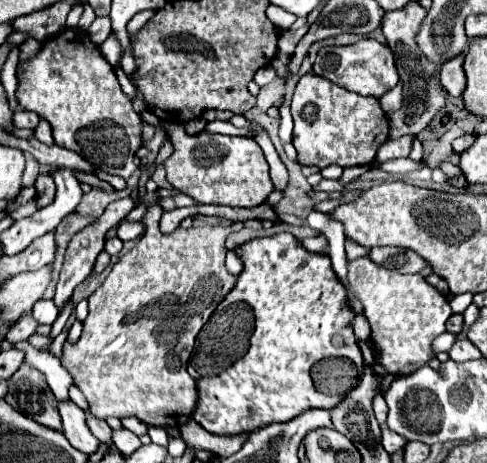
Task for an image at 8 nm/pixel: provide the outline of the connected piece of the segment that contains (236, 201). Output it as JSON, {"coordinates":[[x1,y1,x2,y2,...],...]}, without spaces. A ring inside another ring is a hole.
{"coordinates":[[160,122,160,128,174,146,172,156,162,164,166,168,168,182,200,204,252,208,262,204,274,190,268,174,268,162,264,160,262,148,254,140,224,134,190,136,184,126,172,126,172,122]]}

